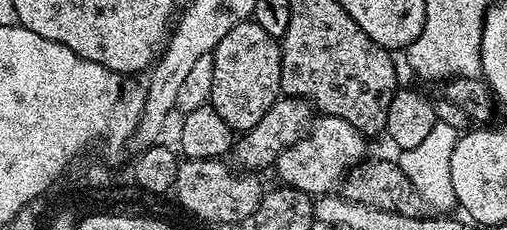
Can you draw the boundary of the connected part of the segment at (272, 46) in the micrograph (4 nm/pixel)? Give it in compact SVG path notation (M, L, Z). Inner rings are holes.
M253 21L238 23L214 49L215 68L213 69L213 89L209 100L210 106L221 113L221 117L231 130L242 133L253 129L261 117L280 98L281 81L281 43L269 37L261 25Z

